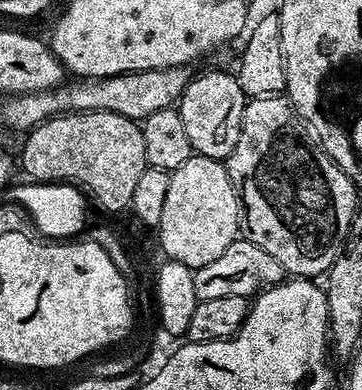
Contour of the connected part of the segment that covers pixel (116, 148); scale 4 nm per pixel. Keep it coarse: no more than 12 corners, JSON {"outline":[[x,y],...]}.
{"outline":[[65,112],[24,140],[32,182],[75,185],[108,212],[148,168],[142,130]]}

